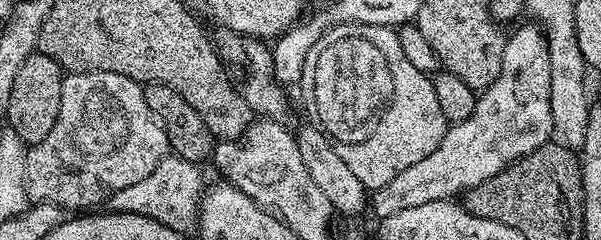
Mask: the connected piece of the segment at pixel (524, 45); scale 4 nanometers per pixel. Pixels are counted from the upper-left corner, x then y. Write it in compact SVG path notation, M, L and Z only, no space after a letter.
M527 22L516 33L504 41L502 66L489 88L483 89L476 97L476 105L470 118L457 120L445 132L441 144L426 158L419 159L414 166L398 170L386 186L375 189L370 196L370 212L376 218L398 214L398 210L410 210L410 206L426 206L426 202L435 200L452 200L468 191L469 188L494 178L503 168L509 168L513 162L538 150L543 144L553 139L552 115L550 114L550 58L548 43L543 31L535 23Z

